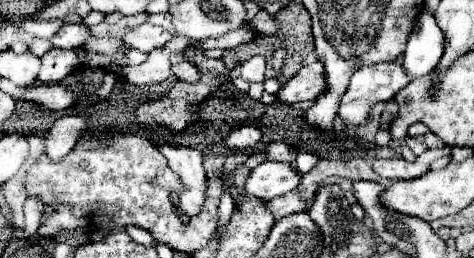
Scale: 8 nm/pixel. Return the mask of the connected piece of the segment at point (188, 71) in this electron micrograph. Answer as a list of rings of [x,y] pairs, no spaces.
[[[180,62],[180,64],[172,64],[172,74],[176,78],[182,80],[198,80],[200,72],[196,70],[196,66],[192,62]]]

